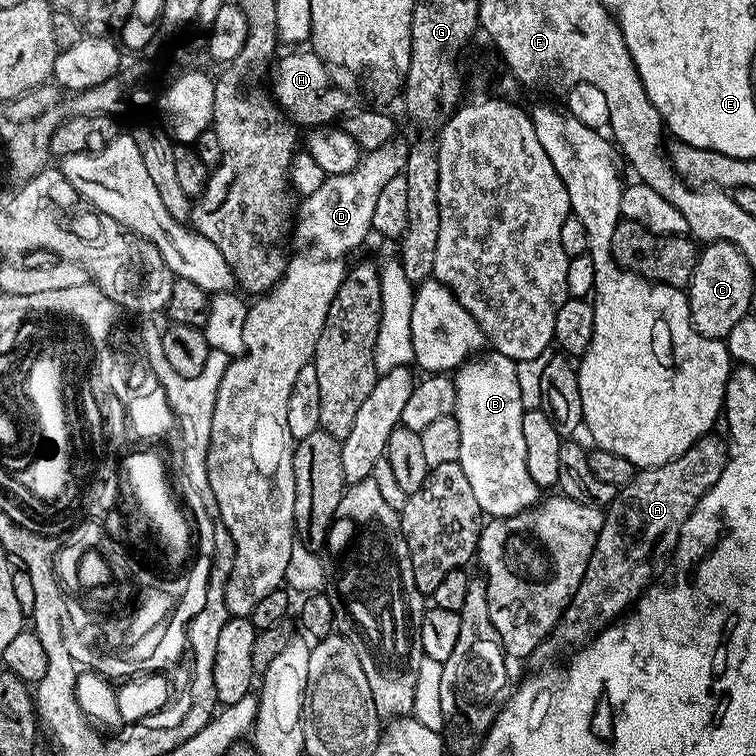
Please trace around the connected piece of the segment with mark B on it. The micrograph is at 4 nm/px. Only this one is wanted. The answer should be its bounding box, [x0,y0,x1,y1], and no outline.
[454,350,542,518]

